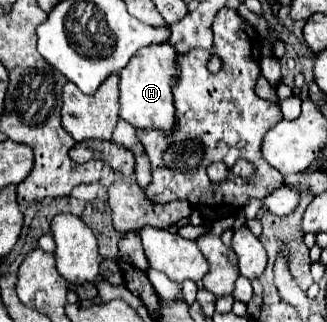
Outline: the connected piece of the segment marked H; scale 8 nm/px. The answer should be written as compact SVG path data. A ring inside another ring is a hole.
M170 43L148 45L132 55L126 69L120 71L120 117L134 129L158 129L174 133L174 99L172 89L178 83L178 67L174 67L178 53Z

